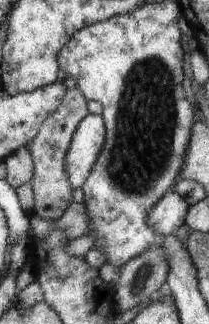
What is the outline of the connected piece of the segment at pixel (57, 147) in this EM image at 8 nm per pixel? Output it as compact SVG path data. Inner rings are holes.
M76 86L66 89L59 105L57 105L57 109L54 109L53 113L47 117L47 121L41 126L37 137L32 139L30 143L35 163L35 177L30 183L35 195L33 216L55 221L55 219L64 215L64 212L73 202L71 185L69 185L68 177L65 175L64 158L77 125L83 120L83 117L89 114L85 108L86 102L84 95L79 93Z

